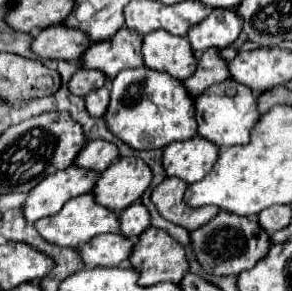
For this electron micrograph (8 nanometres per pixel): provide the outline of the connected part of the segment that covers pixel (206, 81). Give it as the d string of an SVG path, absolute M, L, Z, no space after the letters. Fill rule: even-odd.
M205 51L199 57L197 71L189 79L185 79L185 87L187 87L189 95L197 97L201 91L211 87L213 83L221 83L229 77L231 75L229 75L227 61L219 55L219 51Z

